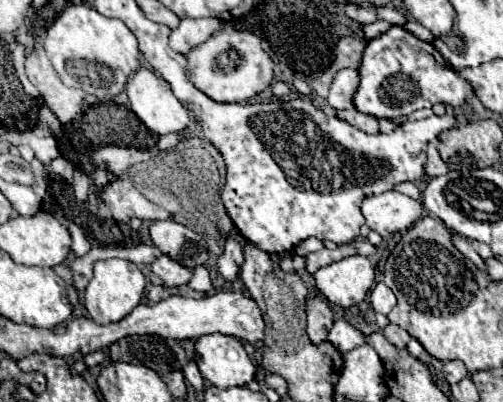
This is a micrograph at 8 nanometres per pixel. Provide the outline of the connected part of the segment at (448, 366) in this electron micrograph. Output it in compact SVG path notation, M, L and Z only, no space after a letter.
M445 361L443 363L443 375L453 385L453 383L461 381L463 377L467 377L469 373L467 373L467 369L465 369L465 365L461 361Z

